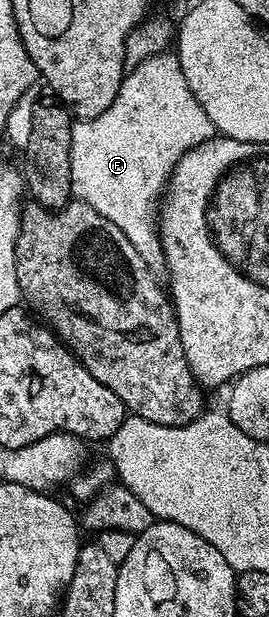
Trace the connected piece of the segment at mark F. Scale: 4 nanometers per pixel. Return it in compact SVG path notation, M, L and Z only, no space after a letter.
M164 53L149 57L124 74L117 97L113 97L113 105L109 105L101 117L72 122L71 190L74 198L97 209L105 221L113 221L113 225L117 225L117 229L129 237L133 249L141 253L147 266L158 268L163 263L163 249L157 238L151 206L154 203L156 206L157 200L164 194L167 181L183 154L215 134L215 127L205 109L201 109L197 97L193 97L193 89L189 89L189 81L185 81L185 73L181 73L178 54Z

